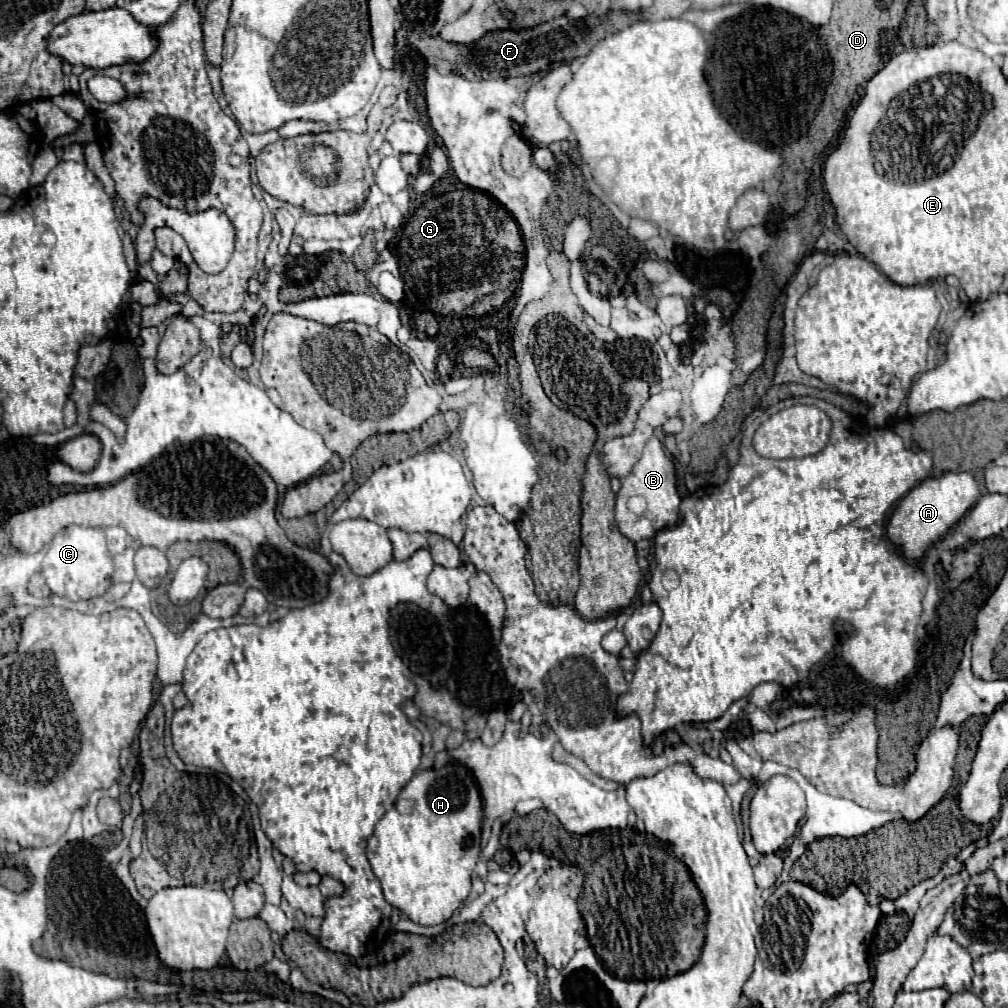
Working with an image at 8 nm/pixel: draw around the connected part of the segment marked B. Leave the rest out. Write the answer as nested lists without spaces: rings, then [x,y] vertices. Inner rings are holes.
[[[658,438],[648,440],[642,458],[634,464],[632,472],[622,480],[622,488],[616,494],[616,522],[620,532],[632,540],[640,542],[644,538],[654,538],[662,528],[672,528],[678,522],[680,496],[676,490],[676,472],[674,462],[666,456]],[[643,500],[644,507],[640,501]],[[629,502],[634,503],[632,506]]]

